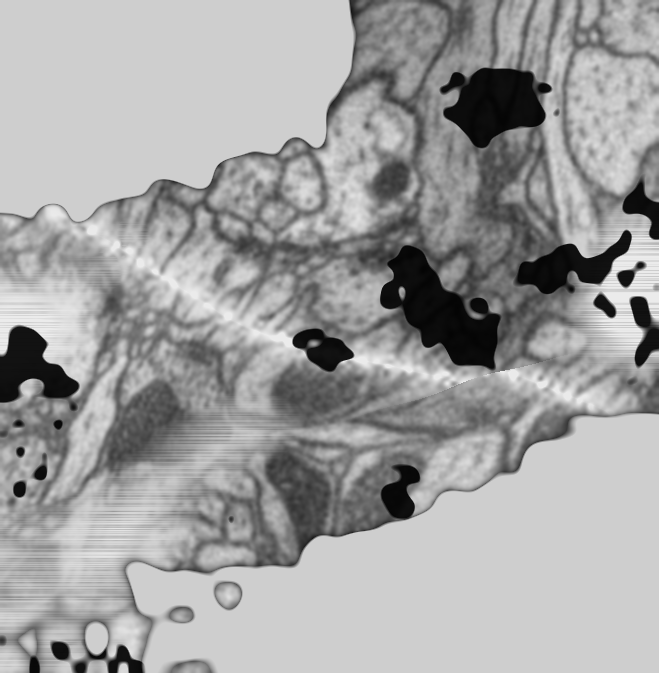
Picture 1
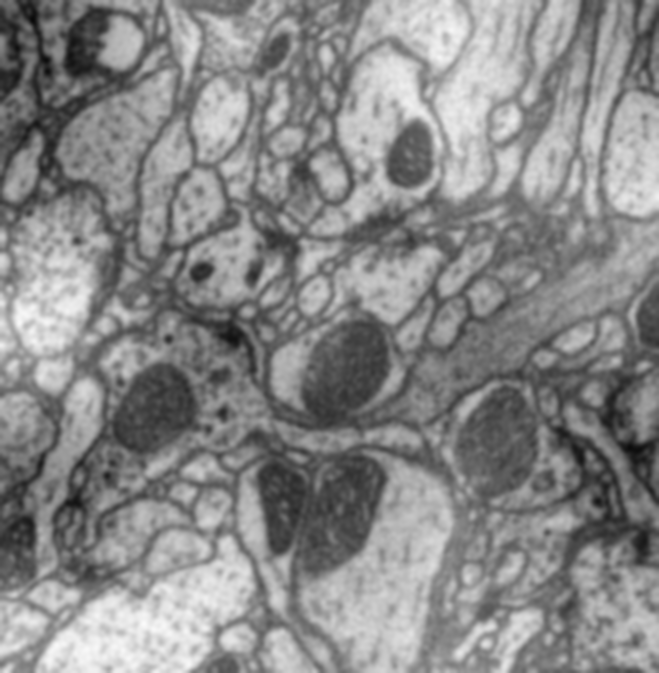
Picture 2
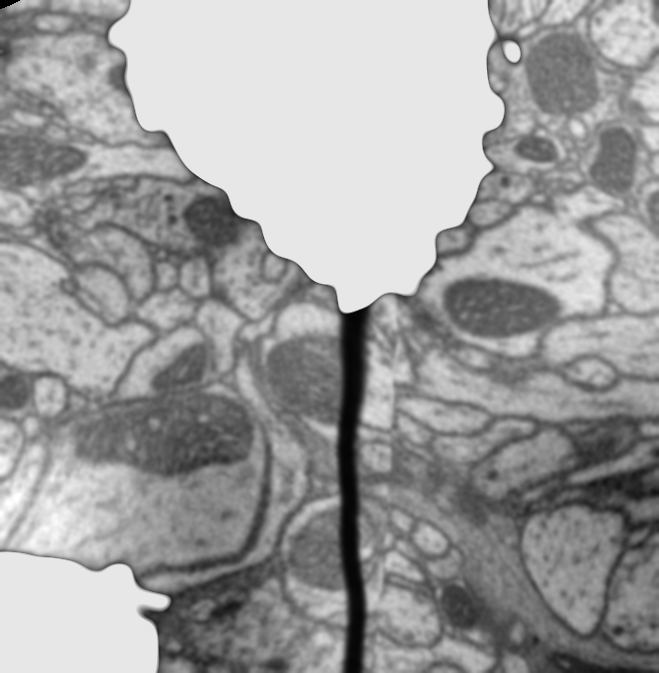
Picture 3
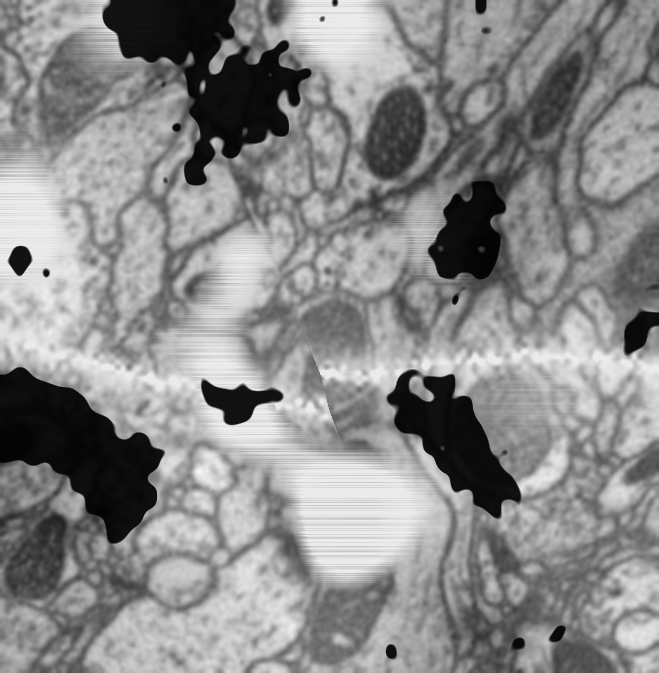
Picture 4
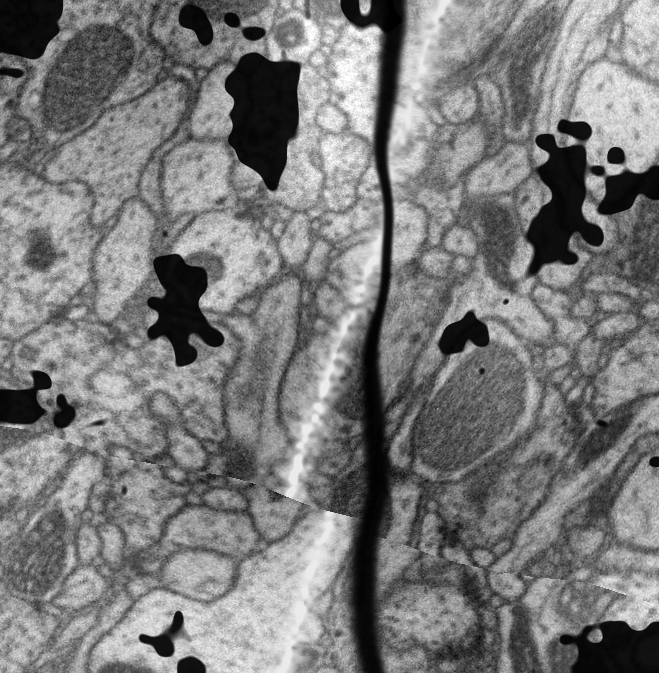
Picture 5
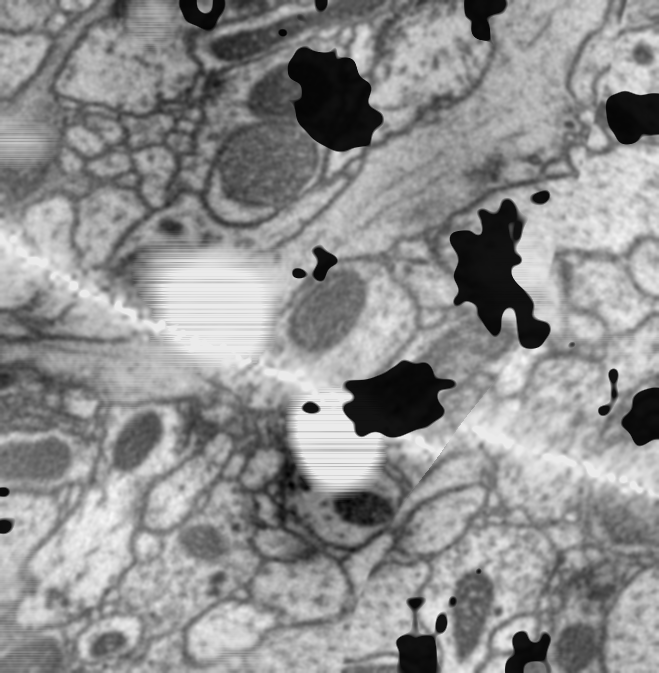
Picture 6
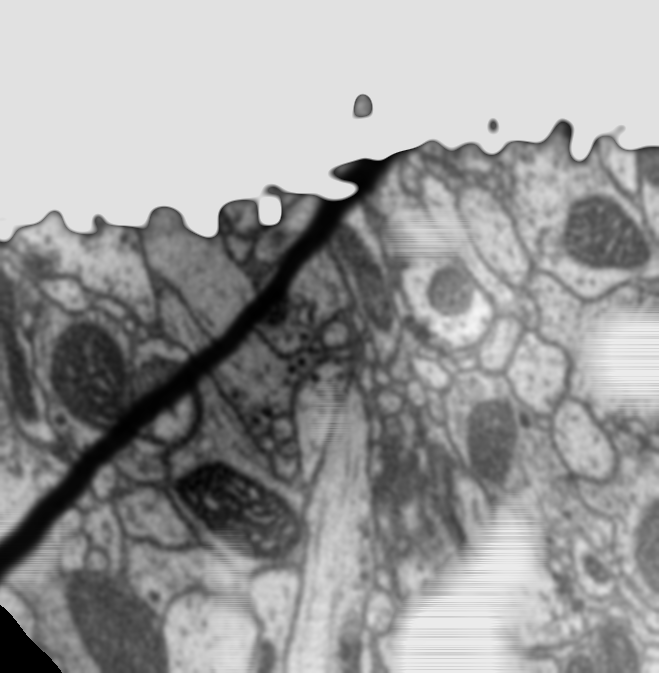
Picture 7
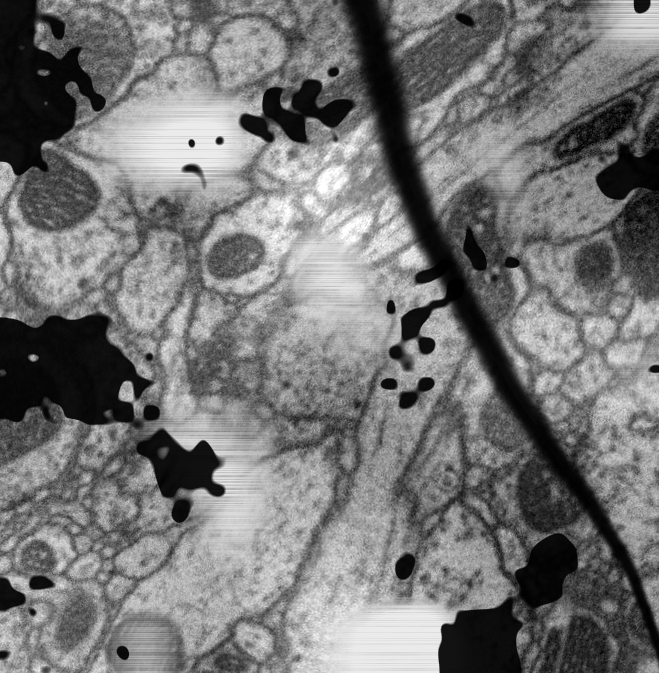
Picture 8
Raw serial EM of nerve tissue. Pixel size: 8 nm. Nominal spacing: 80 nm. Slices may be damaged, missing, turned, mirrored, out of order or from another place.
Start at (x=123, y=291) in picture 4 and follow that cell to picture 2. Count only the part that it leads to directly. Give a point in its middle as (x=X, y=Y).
(x=166, y=160)

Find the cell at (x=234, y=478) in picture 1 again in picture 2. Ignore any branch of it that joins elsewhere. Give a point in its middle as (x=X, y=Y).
(x=201, y=468)

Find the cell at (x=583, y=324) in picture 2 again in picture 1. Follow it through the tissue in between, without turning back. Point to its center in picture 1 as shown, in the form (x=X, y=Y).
(x=551, y=339)

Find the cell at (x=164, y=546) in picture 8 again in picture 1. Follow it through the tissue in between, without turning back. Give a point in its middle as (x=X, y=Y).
(x=216, y=559)

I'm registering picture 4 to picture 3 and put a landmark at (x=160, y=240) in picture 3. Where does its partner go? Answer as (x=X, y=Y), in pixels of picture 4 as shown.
(x=167, y=497)

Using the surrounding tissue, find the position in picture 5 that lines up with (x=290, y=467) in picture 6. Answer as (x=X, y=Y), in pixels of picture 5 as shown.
(x=279, y=247)

